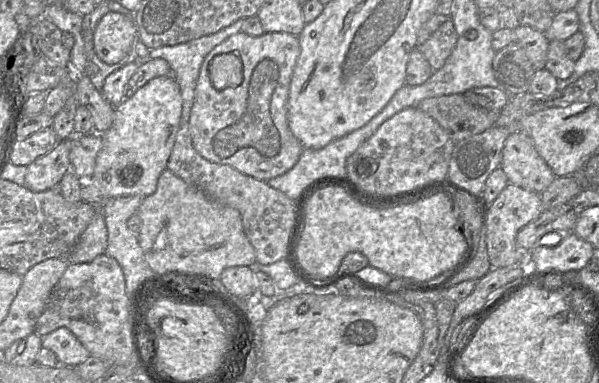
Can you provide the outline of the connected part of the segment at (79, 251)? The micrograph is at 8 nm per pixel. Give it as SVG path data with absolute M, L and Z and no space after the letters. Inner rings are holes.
M98 212L70 253L68 265L93 261L97 256L105 253L107 243L108 231L105 218L102 212Z

